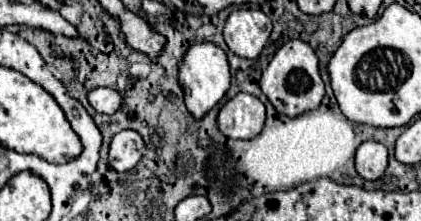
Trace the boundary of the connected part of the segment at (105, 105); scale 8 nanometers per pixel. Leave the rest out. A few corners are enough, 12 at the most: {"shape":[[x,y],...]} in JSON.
{"shape":[[95,87],[87,101],[97,113],[115,113],[121,95],[115,89]]}

